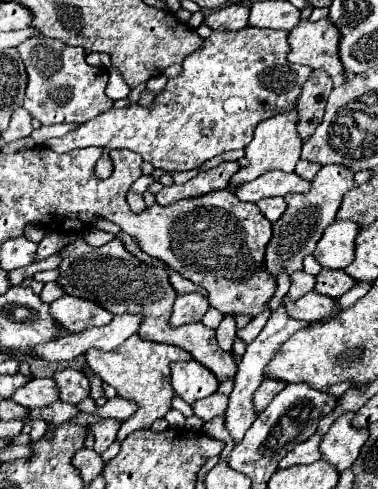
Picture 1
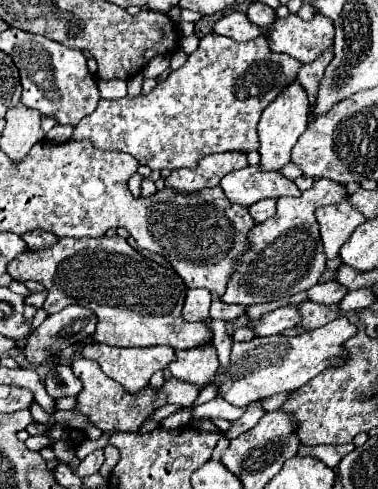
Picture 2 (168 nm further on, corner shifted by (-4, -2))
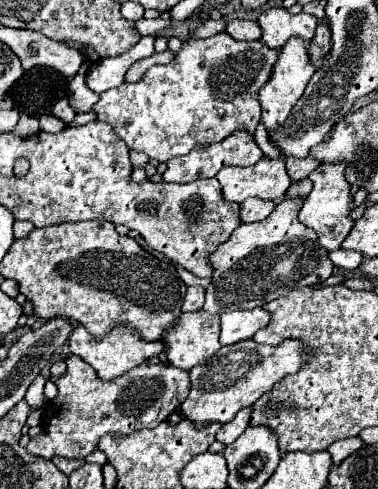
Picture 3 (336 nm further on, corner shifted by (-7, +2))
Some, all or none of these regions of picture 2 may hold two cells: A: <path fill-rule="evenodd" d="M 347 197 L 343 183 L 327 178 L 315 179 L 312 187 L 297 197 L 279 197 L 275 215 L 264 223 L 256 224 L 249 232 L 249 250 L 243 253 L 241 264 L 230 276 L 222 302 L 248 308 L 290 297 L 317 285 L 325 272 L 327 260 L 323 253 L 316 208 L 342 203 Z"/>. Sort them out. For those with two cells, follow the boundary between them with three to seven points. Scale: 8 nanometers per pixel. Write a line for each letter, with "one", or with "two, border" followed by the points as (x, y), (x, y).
A: one

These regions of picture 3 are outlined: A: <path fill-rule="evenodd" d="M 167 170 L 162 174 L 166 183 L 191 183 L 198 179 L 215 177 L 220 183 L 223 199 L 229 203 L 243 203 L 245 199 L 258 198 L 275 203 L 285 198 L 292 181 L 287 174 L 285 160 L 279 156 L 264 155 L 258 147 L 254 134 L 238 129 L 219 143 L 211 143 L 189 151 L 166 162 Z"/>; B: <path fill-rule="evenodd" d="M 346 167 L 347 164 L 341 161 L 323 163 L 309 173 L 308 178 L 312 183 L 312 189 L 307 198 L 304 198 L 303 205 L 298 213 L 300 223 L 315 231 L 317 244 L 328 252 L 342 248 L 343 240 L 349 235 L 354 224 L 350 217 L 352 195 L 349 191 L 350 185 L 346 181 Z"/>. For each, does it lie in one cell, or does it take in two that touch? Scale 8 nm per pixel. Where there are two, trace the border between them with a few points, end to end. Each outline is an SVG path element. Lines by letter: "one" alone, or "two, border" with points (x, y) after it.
A: two, border (264, 155), (250, 165), (224, 166), (215, 176)
B: one

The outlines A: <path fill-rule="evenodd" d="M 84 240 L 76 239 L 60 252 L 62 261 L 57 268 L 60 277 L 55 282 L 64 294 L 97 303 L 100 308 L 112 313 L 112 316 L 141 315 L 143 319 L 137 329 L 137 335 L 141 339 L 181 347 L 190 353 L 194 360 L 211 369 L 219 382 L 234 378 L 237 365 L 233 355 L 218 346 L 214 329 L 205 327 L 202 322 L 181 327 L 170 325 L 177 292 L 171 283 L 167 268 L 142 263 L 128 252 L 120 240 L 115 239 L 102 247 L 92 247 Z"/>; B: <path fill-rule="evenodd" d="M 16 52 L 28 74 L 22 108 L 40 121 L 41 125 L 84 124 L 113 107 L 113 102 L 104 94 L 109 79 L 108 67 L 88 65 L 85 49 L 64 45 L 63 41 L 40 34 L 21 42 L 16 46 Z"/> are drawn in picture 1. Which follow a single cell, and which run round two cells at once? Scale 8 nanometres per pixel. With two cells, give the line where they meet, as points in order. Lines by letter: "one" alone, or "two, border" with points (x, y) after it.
A: one
B: one

